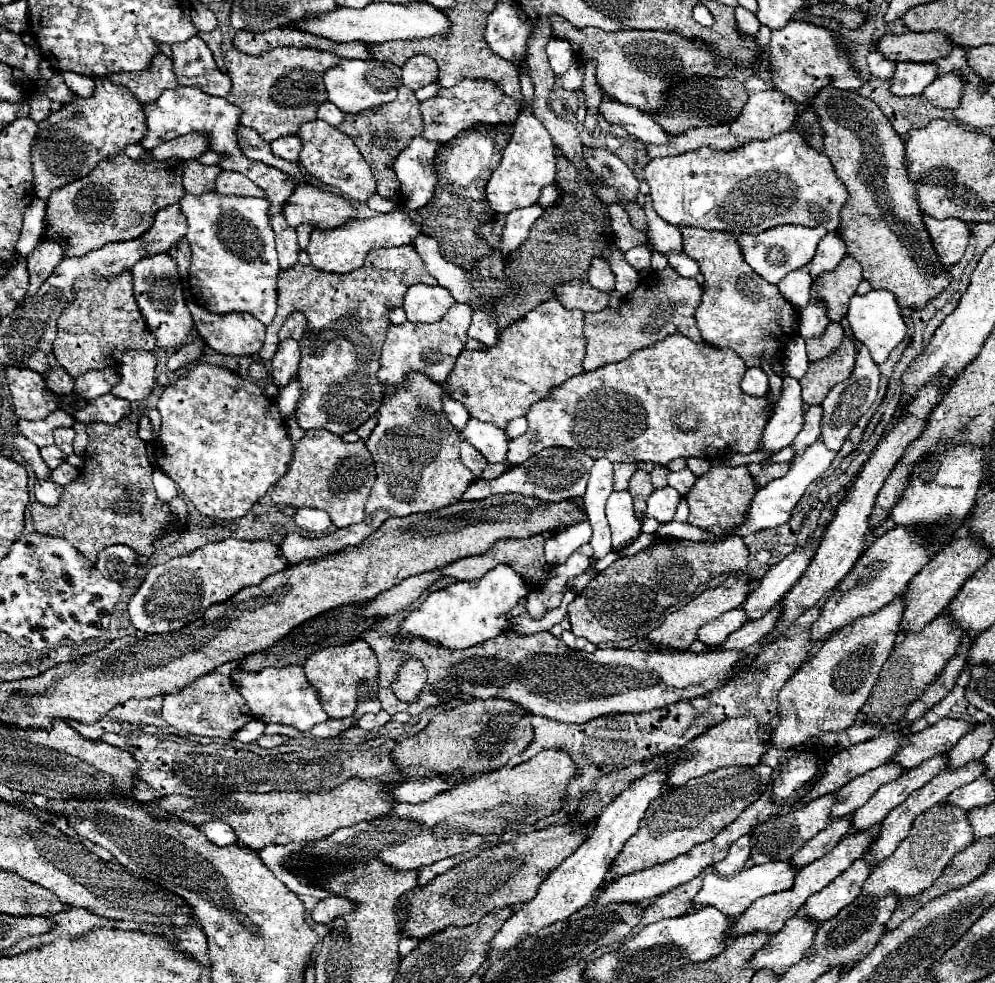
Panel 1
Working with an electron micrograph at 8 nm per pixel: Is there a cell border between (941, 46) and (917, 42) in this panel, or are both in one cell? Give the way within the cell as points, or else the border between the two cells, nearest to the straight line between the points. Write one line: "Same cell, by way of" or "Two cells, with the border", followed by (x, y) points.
Same cell, by way of (929, 39)

